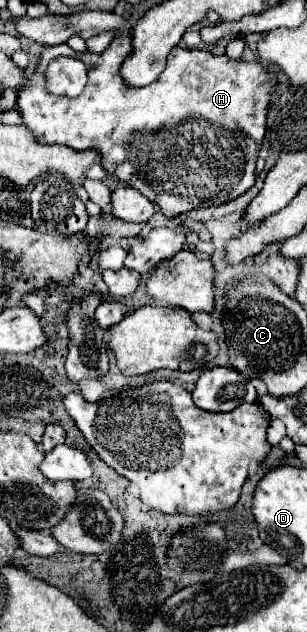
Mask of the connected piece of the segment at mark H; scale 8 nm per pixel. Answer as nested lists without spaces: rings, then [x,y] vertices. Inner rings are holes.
[[[120,35],[108,45],[102,53],[78,53],[72,51],[66,43],[44,47],[42,59],[36,67],[32,79],[28,79],[26,89],[18,95],[18,111],[22,115],[24,125],[32,135],[44,145],[66,145],[76,151],[96,149],[102,155],[102,165],[110,175],[118,175],[122,181],[132,183],[132,187],[140,189],[150,201],[158,203],[166,217],[174,217],[198,207],[220,205],[226,201],[236,199],[246,189],[254,185],[254,167],[256,157],[266,133],[266,113],[270,103],[270,93],[276,85],[272,73],[268,73],[258,61],[234,61],[226,55],[216,57],[208,51],[188,49],[188,47],[174,47],[168,55],[166,69],[160,77],[146,85],[144,89],[136,89],[126,85],[120,75],[118,67],[132,51],[132,37]],[[60,55],[70,55],[88,67],[88,83],[86,91],[72,99],[72,97],[58,97],[46,91],[46,67],[52,59]]]

